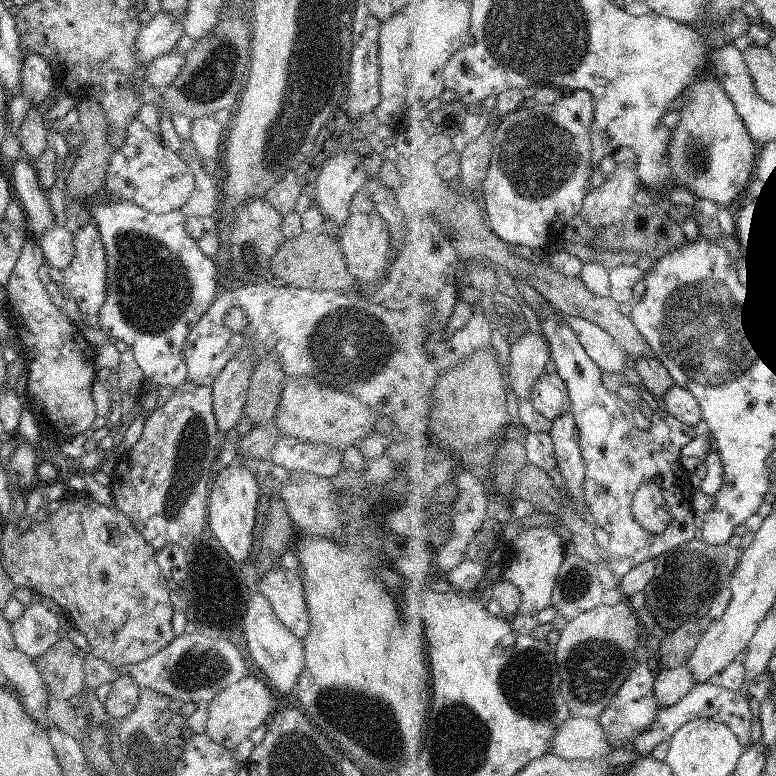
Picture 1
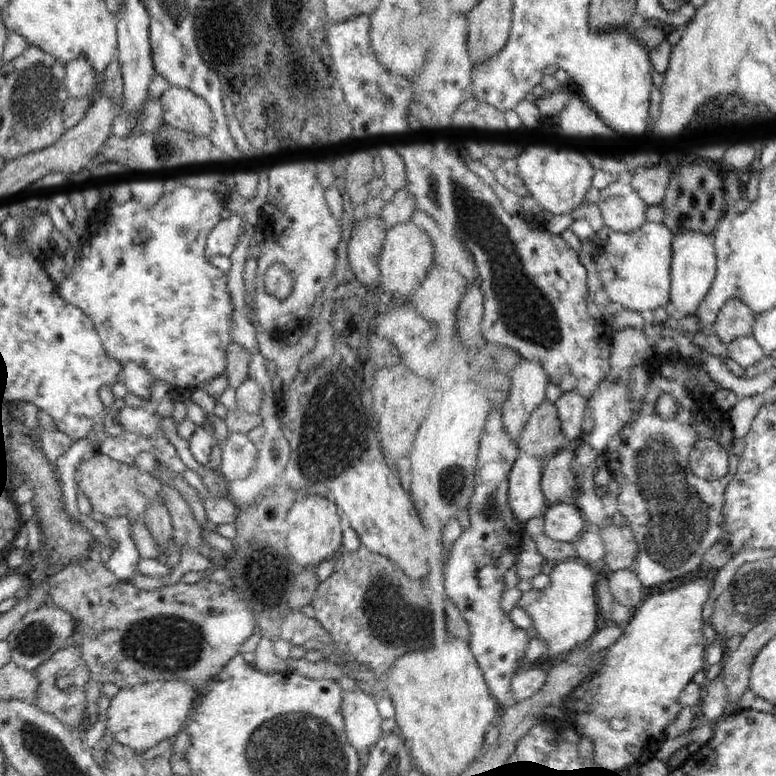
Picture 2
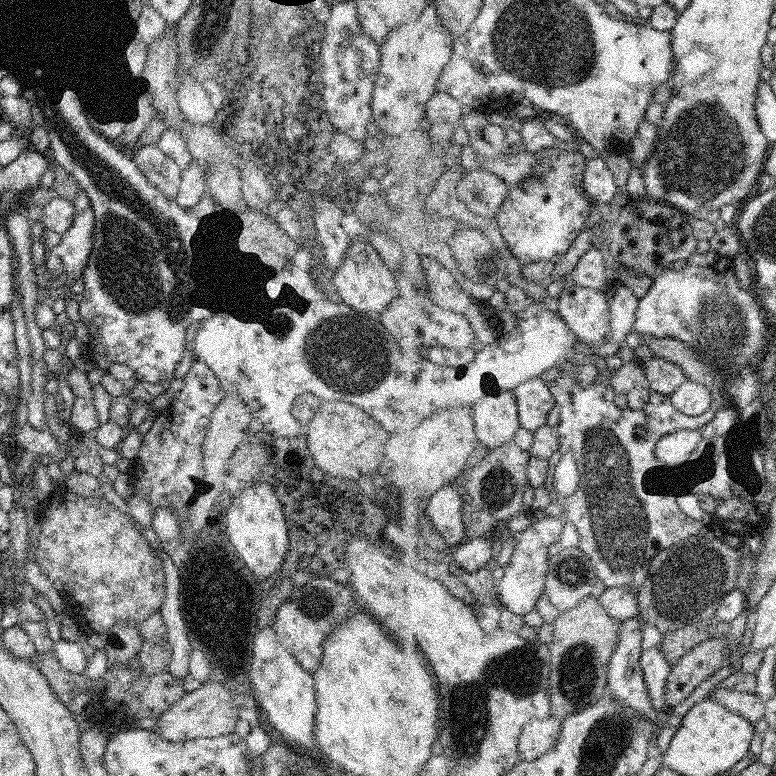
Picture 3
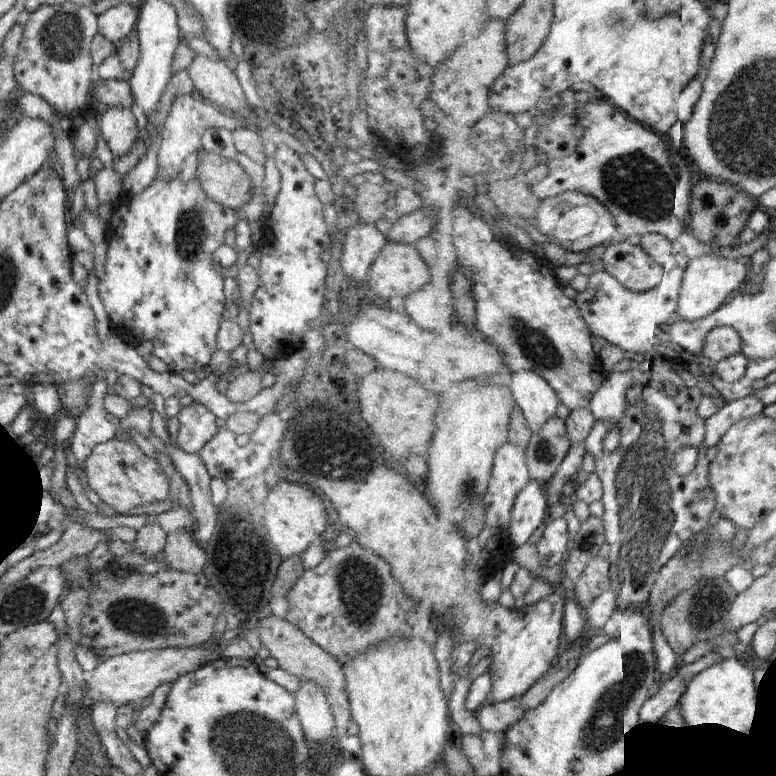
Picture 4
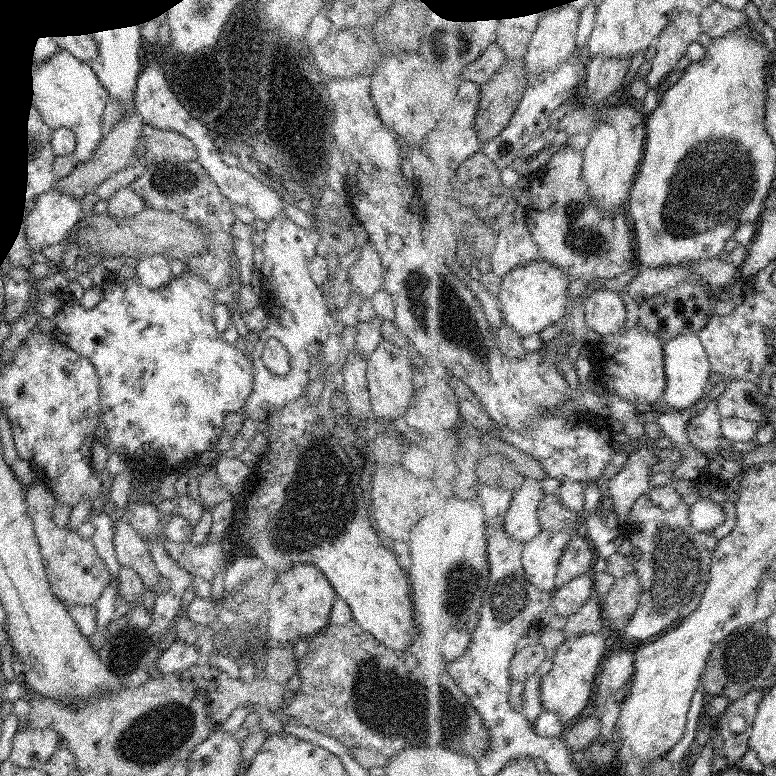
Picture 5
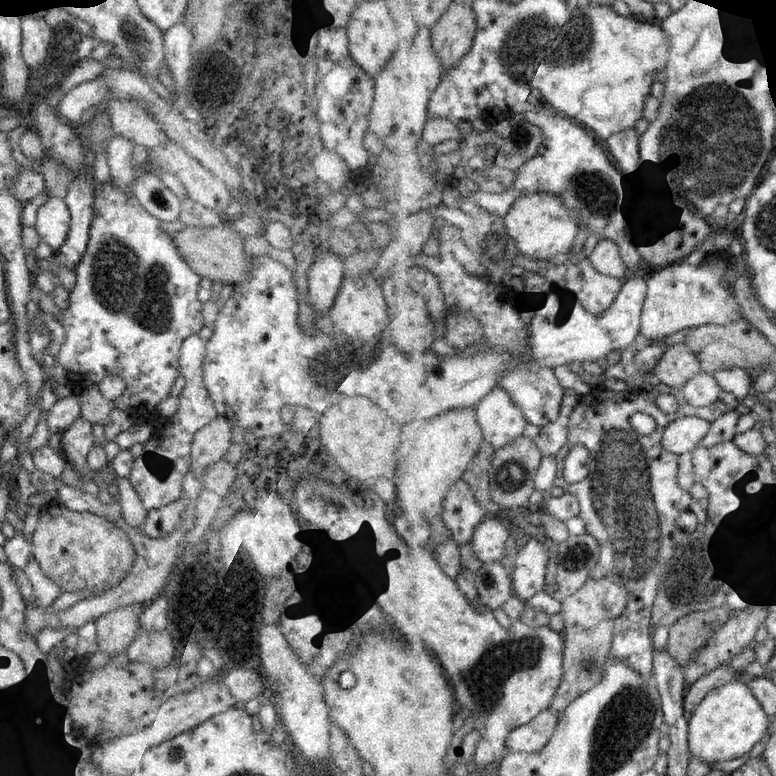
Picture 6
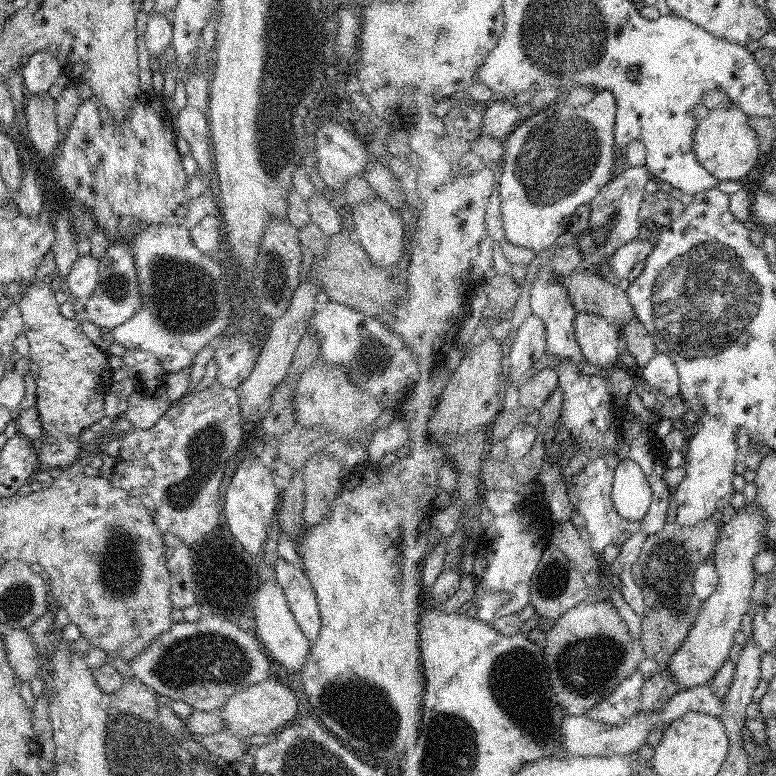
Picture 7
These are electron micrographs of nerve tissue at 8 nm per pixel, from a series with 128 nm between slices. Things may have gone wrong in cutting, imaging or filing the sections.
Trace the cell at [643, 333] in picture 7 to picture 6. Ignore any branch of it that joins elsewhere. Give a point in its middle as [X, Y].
[682, 364]

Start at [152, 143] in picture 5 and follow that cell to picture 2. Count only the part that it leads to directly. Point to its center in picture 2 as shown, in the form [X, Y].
[184, 111]

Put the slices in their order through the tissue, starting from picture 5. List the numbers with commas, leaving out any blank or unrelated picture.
5, 2, 4, 6, 3, 1, 7

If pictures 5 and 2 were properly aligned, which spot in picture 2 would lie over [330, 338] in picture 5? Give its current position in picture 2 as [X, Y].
[334, 246]

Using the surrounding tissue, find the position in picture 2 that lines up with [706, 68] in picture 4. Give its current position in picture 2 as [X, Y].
[665, 95]

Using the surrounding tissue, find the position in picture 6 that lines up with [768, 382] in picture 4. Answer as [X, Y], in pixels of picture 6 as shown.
[739, 407]

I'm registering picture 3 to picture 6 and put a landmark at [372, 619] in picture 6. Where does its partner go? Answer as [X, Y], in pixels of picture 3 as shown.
[364, 632]

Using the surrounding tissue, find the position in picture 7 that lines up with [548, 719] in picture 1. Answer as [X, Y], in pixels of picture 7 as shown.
[536, 718]

